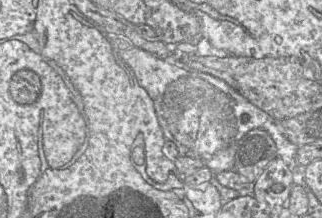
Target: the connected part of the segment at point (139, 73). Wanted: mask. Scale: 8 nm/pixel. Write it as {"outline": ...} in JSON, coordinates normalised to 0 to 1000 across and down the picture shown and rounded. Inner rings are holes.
{"outline":[[[429,216],[376,234],[373,261],[410,317],[429,381],[472,454],[512,638],[534,642],[543,656],[559,651],[596,688],[602,716],[618,720],[634,757],[658,784],[724,775],[739,665],[752,633],[786,592],[817,592],[832,606],[857,665],[860,720],[870,720],[904,784],[932,761],[919,734],[929,670],[891,638],[870,555],[783,477],[689,362],[587,312],[568,312],[531,275],[497,271]]]}

